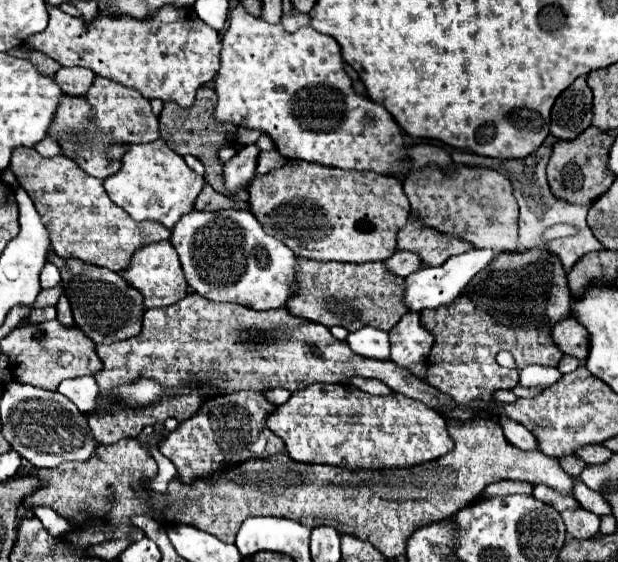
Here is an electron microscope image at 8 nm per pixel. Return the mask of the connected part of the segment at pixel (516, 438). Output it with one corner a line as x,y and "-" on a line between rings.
503,416
499,420
499,424
503,426
503,432
505,432
505,438
509,440
509,444
513,444
515,448
519,450
539,450
539,444
537,444
537,438
533,438
533,434
519,422

